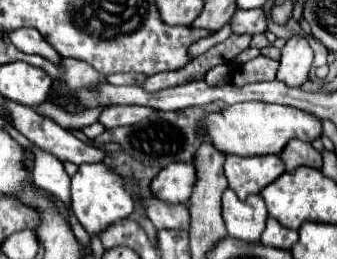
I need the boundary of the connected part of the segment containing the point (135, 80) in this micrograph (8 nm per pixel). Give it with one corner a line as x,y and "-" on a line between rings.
112,74
108,76
108,82
114,86
128,86
128,84
142,84
146,76
132,76
132,74

